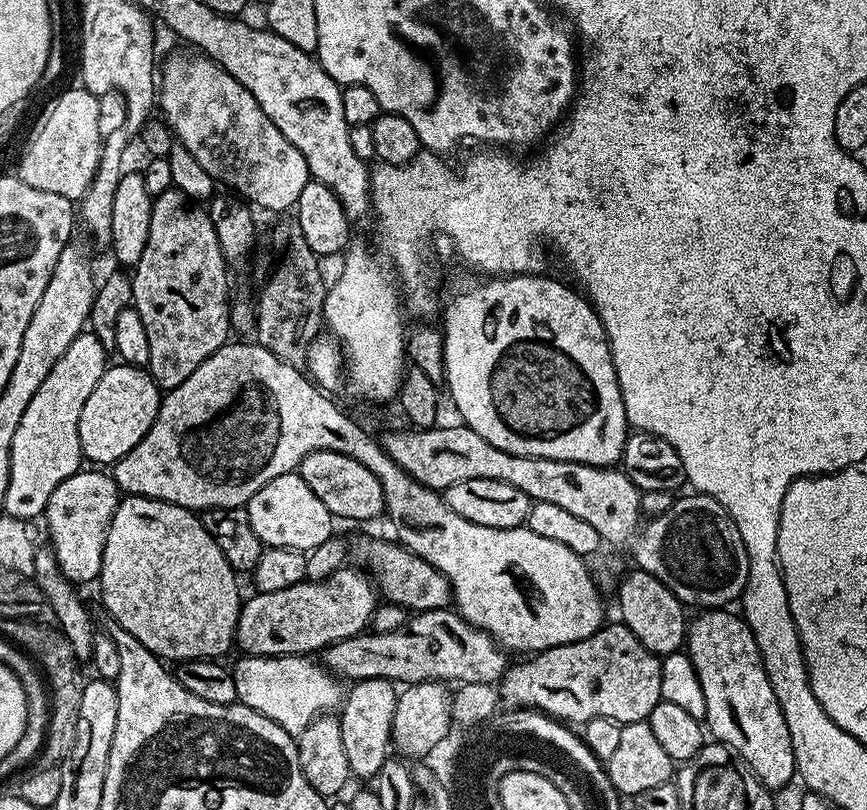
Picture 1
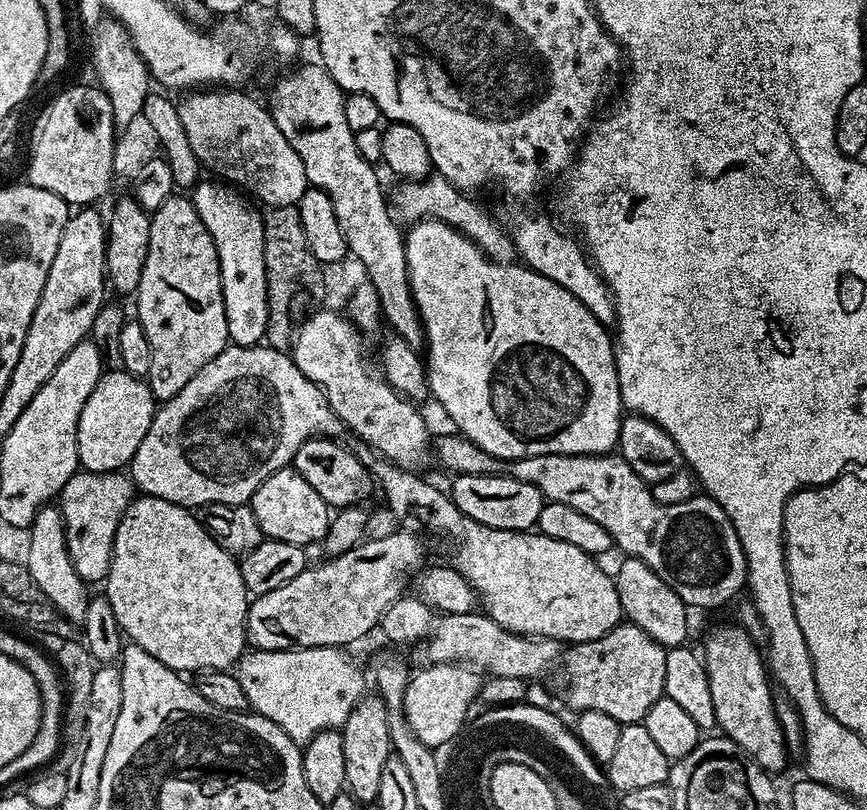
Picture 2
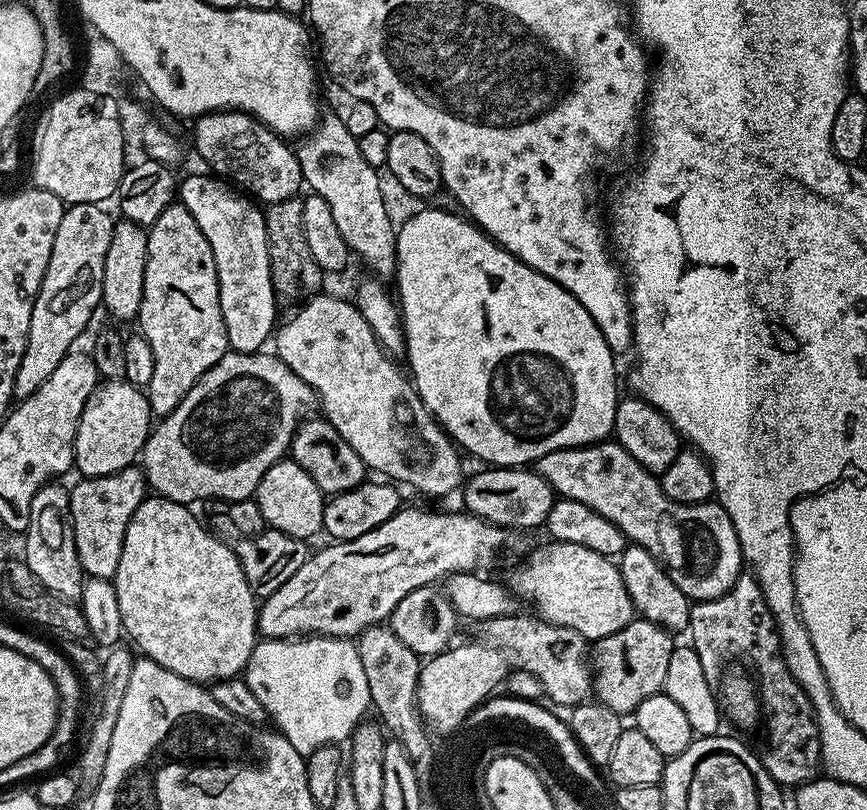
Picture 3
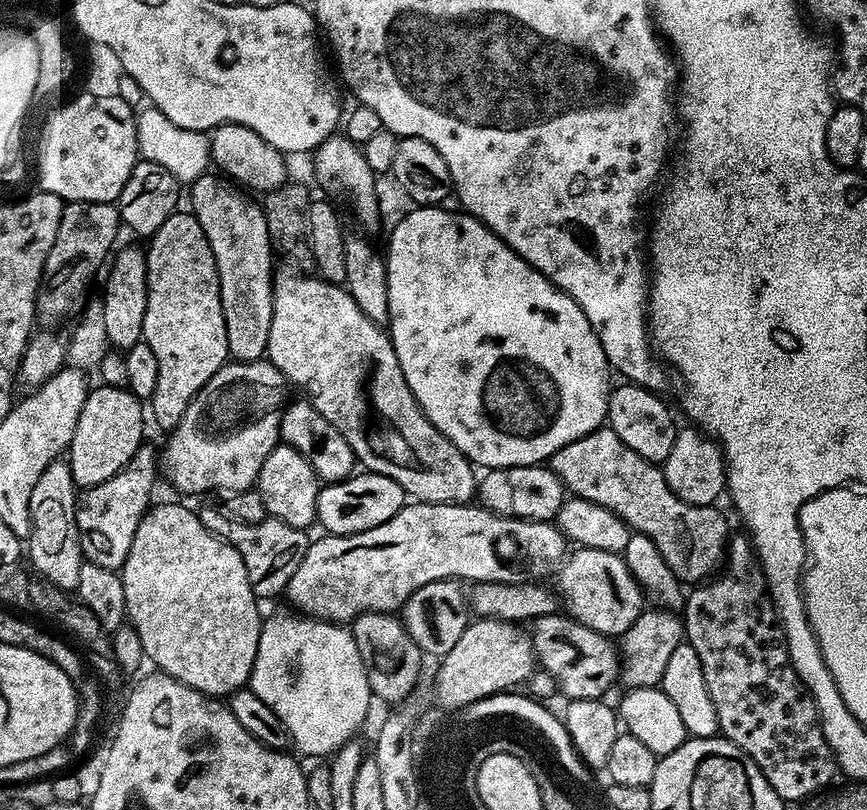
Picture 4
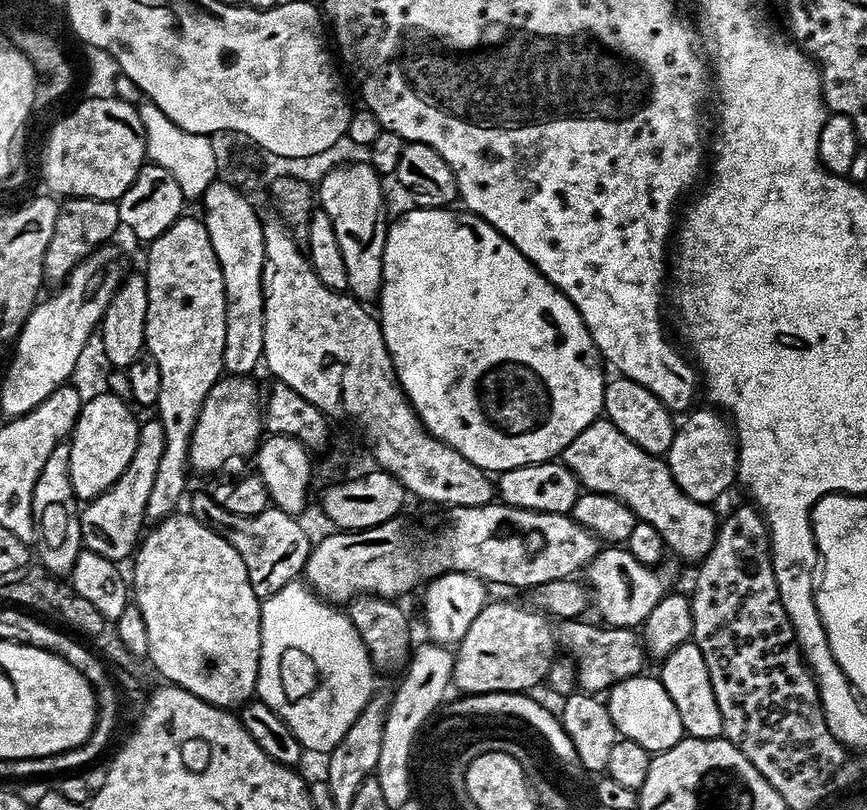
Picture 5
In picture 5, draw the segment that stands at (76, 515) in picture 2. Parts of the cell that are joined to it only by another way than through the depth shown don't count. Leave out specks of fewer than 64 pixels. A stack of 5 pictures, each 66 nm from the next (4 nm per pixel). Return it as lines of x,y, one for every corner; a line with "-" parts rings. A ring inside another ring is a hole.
158,418
151,419
140,424
138,446
134,450
134,458
130,458
130,466
122,470
120,477
105,492
81,507
83,547
94,554
102,554
102,558
110,558
117,562
124,562
124,559
127,561
133,555
145,531
146,502
150,502
150,489
154,487
154,478
158,475
158,462
162,462
162,450
166,446
162,422

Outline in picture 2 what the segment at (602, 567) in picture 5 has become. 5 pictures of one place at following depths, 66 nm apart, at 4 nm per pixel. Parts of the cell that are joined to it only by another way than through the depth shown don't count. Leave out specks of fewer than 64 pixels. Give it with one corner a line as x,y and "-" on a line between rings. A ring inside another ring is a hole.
349,435
346,440
346,446
358,458
358,462
362,462
362,466
372,473
372,479
384,491
384,496
388,499
388,508
400,520
408,520
407,527
412,530
421,530
425,528
428,532
437,532
440,536
449,536
456,543
456,549
452,552
451,567
458,570
458,574
462,574
462,578
466,578
466,582
470,582
472,589
476,591
476,598
479,607
483,609
487,616
494,622
498,622
498,626
502,626
506,630
516,632
520,636
549,636
551,640
567,642
569,645
581,644
582,642
590,642
594,638
602,638
602,634
606,634
610,629
615,628
621,623
624,616
624,607
620,605
618,598
618,590
616,589
615,579
611,575
608,576
600,569
601,561
595,556
586,554
586,550
578,550
578,546
570,546
570,542
558,542
558,538
550,538
549,536
541,536
539,531
529,530
527,532
511,532
510,530
498,530
497,528
487,528
478,522
474,522
474,518
466,518
466,514
462,514
462,510
458,510
456,503
452,501
451,495
447,491
444,492
436,484
431,484
428,480
423,480
423,475
408,472
404,468
399,468
397,464
391,464
386,457
375,452
366,441
360,440
357,436

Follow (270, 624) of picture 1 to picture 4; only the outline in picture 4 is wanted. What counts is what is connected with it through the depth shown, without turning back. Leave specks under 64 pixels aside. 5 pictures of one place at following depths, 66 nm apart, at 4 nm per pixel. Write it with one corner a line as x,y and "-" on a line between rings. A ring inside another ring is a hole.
419,502
405,503
402,510
398,510
398,514
394,514
394,518
390,518
390,522
386,522
382,526
374,526
374,530
362,530
362,534
350,534
349,536
330,536
321,535
321,540
313,539
308,546
306,558
302,558
302,566
298,566
298,570
294,574
294,578
290,578
286,589
286,597
293,604
297,613
310,616
313,620
327,620
330,624
347,625
349,622
361,616
363,612
391,612
403,609
404,604
410,597
422,586
426,586
430,582
438,582
439,580
455,580
475,582
502,582
503,584
527,584
529,582
539,581
544,575
551,573
560,567
566,555
566,541
564,535
560,533
555,523
546,520
519,520
518,518
510,518
509,516
499,516
488,511
483,506
475,506
472,508
471,503
466,504
421,504

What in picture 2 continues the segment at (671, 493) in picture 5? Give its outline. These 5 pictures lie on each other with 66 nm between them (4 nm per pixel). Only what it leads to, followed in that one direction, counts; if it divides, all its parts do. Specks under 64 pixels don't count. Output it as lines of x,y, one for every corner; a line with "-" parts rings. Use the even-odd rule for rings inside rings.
459,434
451,435
435,441
434,460
437,465
440,463
446,471
452,472
451,474
491,476
500,473
518,478
522,482
530,482
530,486
538,486
545,501
562,502
562,506
571,506
573,510
586,514
586,518
598,522
598,526
604,527
606,534
610,534
613,545
624,551
625,557
633,556
646,562
646,566
650,566
650,570
654,570
654,574
658,574
658,578
662,578
662,582
666,582
666,586
670,586
689,609
720,608
727,600
734,599
745,587
748,567
742,542
726,510
722,510
722,506
718,506
718,502
714,502
707,494
697,494
677,504
659,504
653,498
649,484
638,478
638,474
630,470
628,463
619,454
538,454
530,458
499,460
486,454
486,450
482,450
466,437

